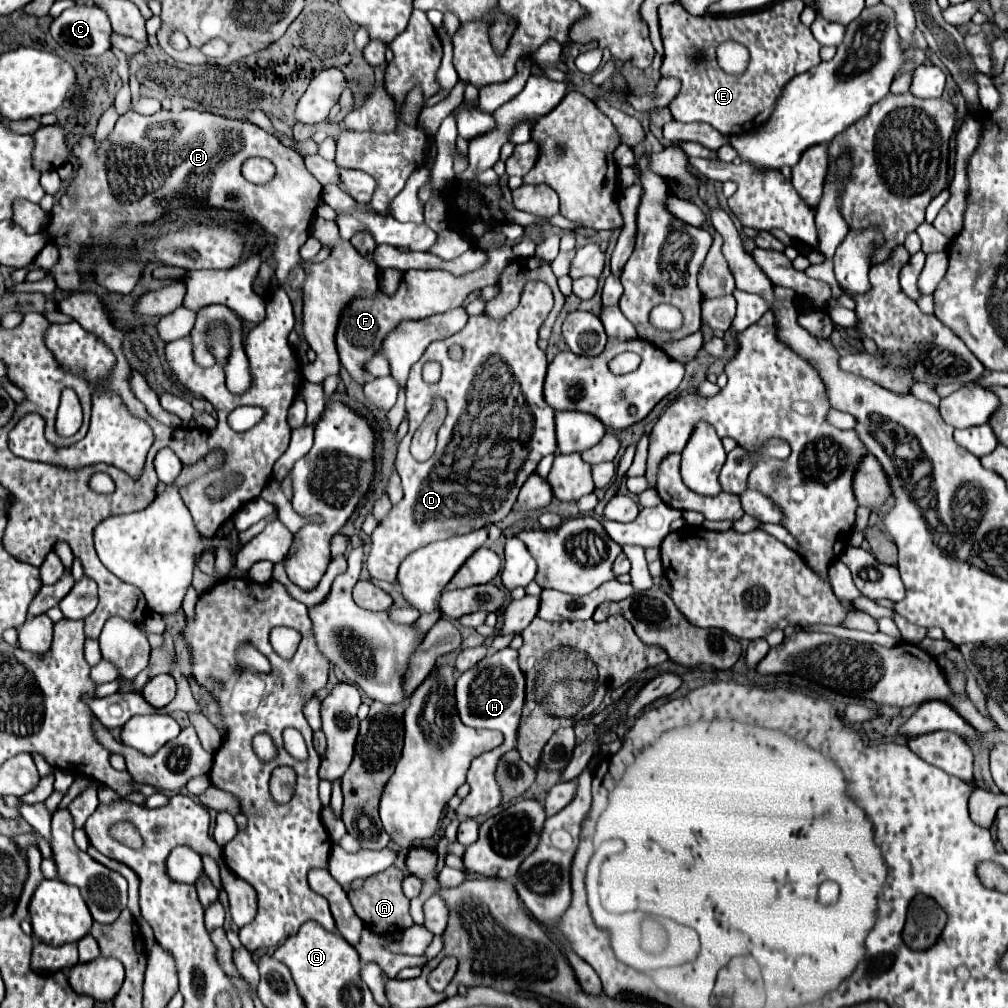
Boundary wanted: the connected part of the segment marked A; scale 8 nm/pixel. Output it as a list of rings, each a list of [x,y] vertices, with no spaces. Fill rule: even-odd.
[[[388,867],[386,871],[368,877],[364,883],[364,889],[348,891],[350,903],[352,903],[354,911],[358,913],[358,917],[366,923],[368,929],[372,929],[378,935],[394,935],[396,931],[404,931],[410,925],[414,925],[410,911],[408,911],[410,899],[406,899],[402,893],[402,885],[400,885],[402,879],[404,879],[404,873],[400,869]]]

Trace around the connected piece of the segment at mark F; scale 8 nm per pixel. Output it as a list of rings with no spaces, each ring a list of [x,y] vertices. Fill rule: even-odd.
[[[510,247],[492,249],[488,251],[490,263],[464,277],[454,277],[446,271],[406,271],[394,295],[376,291],[374,297],[366,297],[366,299],[356,297],[352,303],[348,303],[342,309],[342,317],[338,321],[338,331],[336,331],[336,351],[340,355],[342,367],[352,375],[352,379],[364,385],[368,381],[364,373],[364,363],[378,353],[380,343],[388,331],[392,331],[404,319],[418,321],[460,307],[462,301],[468,297],[468,293],[472,293],[474,289],[496,285],[496,277],[500,275],[502,267],[506,267],[512,259],[514,255]]]

